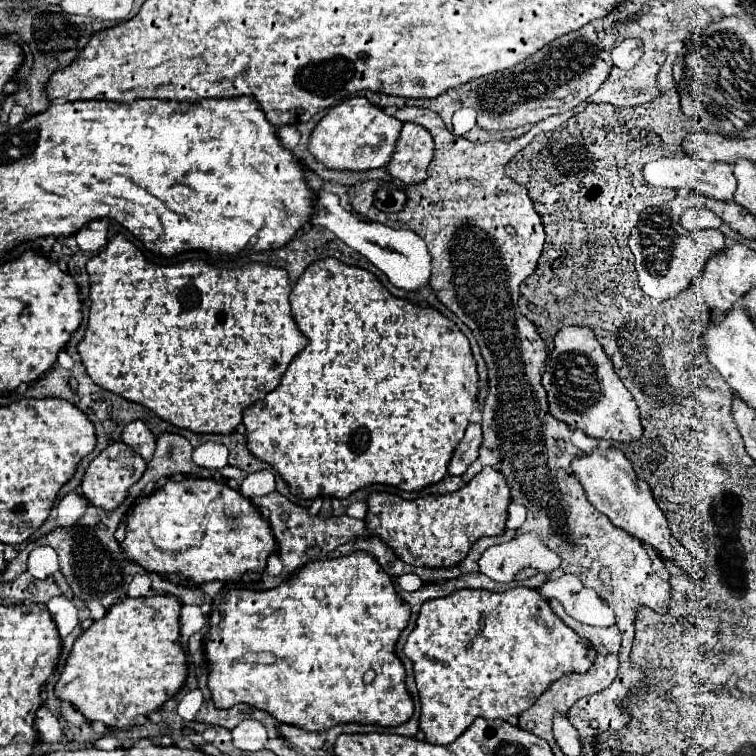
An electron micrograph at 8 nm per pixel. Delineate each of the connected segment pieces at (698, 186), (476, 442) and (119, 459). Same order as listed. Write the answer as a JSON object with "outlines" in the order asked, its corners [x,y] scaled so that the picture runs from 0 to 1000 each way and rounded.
{"outlines":[[[[899,201],[889,209],[873,209],[862,212],[852,222],[854,238],[860,238],[862,246],[876,246],[876,249],[910,249],[921,251],[931,259],[947,262],[947,265],[968,265],[971,249],[974,249],[974,233],[968,228],[968,217],[963,214],[929,214],[921,212],[918,206],[910,206],[910,201]]],[[[622,561],[622,563],[616,566],[614,579],[608,582],[608,587],[603,590],[603,595],[601,595],[601,601],[598,601],[598,608],[595,608],[595,614],[593,614],[593,627],[598,627],[598,630],[614,627],[616,619],[632,606],[635,585],[638,585],[635,561]]],[[[153,582],[153,585],[146,585],[146,590],[140,590],[140,595],[132,598],[116,614],[106,646],[124,669],[151,675],[156,667],[161,667],[161,661],[167,659],[167,648],[190,627],[190,622],[193,622],[193,608],[183,603],[169,587],[164,587],[161,582]]]]}

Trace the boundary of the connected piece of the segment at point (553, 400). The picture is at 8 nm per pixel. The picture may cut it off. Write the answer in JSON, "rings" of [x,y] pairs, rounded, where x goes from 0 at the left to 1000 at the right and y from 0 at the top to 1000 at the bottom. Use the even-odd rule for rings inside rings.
{"rings":[[[749,431],[733,444],[733,463],[717,495],[717,508],[725,519],[730,550],[754,566],[810,585],[833,585],[849,577],[844,537],[778,431]]]}

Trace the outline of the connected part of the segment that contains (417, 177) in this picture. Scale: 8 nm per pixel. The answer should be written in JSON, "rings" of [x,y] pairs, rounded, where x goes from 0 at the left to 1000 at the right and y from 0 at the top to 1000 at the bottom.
{"rings":[[[537,161],[529,172],[519,212],[511,225],[534,243],[550,243],[563,235],[563,222],[574,206],[571,180],[563,169]]]}

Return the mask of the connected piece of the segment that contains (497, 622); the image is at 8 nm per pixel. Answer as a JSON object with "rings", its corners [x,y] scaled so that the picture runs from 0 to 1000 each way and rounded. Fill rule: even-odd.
{"rings":[[[616,778],[590,791],[563,794],[550,831],[534,852],[534,865],[548,878],[548,897],[556,918],[556,966],[571,984],[601,981],[632,947],[646,952],[685,947],[701,937],[733,899],[751,889],[775,889],[786,876],[786,857],[780,849],[751,831],[730,810],[725,794],[701,778],[677,778],[669,783]]]}

